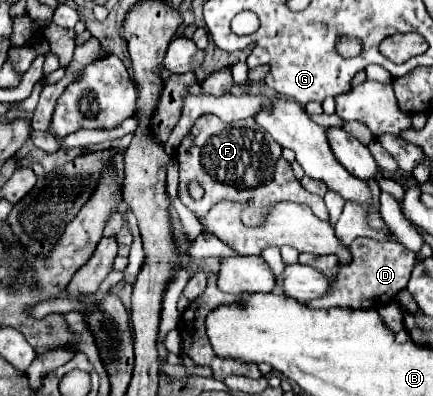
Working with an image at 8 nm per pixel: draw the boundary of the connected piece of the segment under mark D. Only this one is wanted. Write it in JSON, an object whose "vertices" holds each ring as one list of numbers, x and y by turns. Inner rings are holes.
{"vertices":[[357,238,353,240,353,262,347,266,339,266,339,276,333,282,333,288,327,296,307,302,307,308,381,308,405,290,409,274,415,264,415,252,407,250,399,242,381,242,373,238]]}

